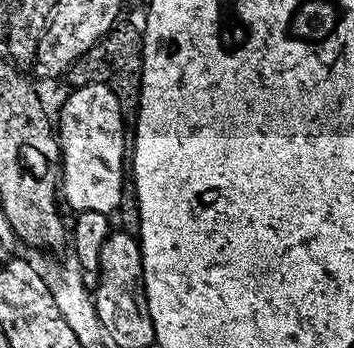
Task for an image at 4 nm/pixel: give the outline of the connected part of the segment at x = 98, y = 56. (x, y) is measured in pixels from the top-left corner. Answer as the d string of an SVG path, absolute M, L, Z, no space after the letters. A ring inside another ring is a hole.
M116 23L89 51L73 61L65 73L65 80L71 83L72 89L90 84L109 86L119 99L124 125L131 126L139 117L139 91L143 85L143 34L138 27L123 23Z

